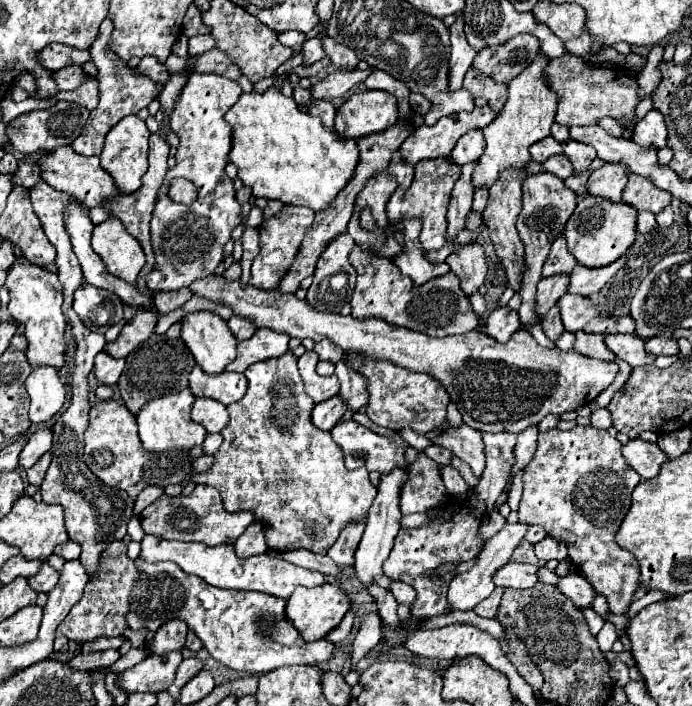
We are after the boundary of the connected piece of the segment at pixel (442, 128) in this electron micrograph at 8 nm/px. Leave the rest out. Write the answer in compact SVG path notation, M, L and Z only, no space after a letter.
M488 105L474 109L470 113L454 113L452 117L442 117L436 125L422 125L418 127L400 147L400 153L404 153L404 159L412 165L416 165L422 159L436 159L436 157L448 157L454 149L456 141L472 131L472 129L484 129L492 123L496 113Z

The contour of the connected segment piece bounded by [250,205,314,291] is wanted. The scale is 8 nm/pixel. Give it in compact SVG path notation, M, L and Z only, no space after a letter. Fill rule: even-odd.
M284 205L274 217L266 219L260 225L260 229L258 229L258 233L260 233L260 253L252 261L252 279L250 279L252 287L264 289L264 291L278 289L284 273L290 269L294 257L298 255L298 249L300 249L300 243L304 239L304 233L310 229L312 221L314 221L312 209Z

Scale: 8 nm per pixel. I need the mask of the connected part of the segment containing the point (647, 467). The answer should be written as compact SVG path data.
M632 439L622 447L622 455L626 463L646 481L660 473L662 463L666 463L664 453L656 443L648 443L644 439Z

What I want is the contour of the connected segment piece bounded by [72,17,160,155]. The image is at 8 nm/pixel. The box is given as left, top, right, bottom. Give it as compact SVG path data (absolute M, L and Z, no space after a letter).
M106 17L100 25L100 33L96 37L96 41L90 47L90 55L92 61L98 69L98 83L100 83L100 103L94 111L90 111L90 119L88 125L82 129L80 137L76 137L76 141L72 143L72 149L80 155L100 155L102 147L104 147L104 137L108 135L108 131L124 117L138 113L140 109L148 107L150 101L158 99L160 89L158 83L154 83L148 75L140 73L138 69L128 67L126 61L122 61L120 57L116 57L116 53L112 53L110 49L110 35L114 31L112 21Z

